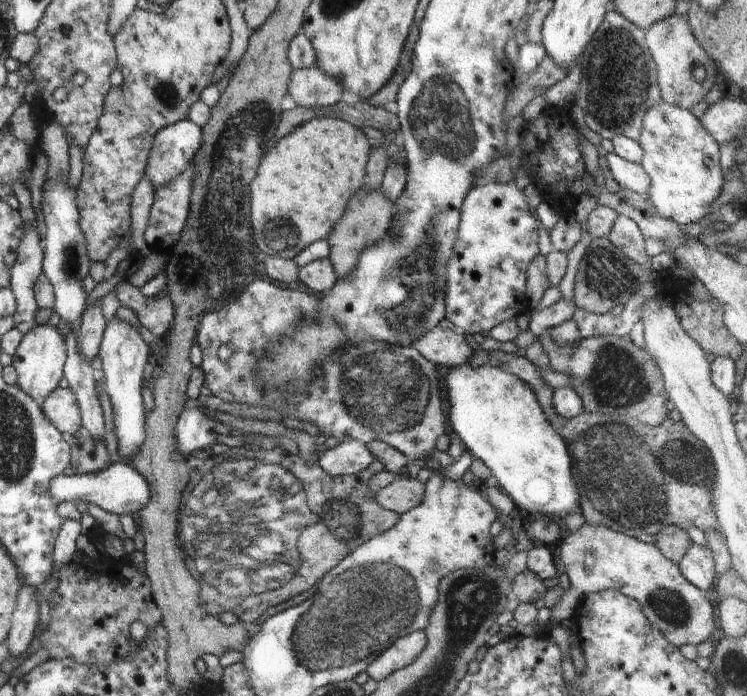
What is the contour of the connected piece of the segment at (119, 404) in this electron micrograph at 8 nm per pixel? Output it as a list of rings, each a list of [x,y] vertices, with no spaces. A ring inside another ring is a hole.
[[[117,315],[107,322],[99,348],[102,368],[98,375],[103,378],[104,389],[112,402],[114,432],[118,440],[117,459],[124,462],[131,460],[134,454],[138,454],[144,442],[147,411],[142,403],[142,387],[146,383],[143,372],[144,366],[148,366],[149,350],[149,345],[144,342],[141,334]]]

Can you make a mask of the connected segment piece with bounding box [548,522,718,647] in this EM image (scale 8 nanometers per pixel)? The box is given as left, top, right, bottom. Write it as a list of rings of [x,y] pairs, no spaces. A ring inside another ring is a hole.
[[[585,522],[572,532],[566,532],[562,537],[560,560],[566,574],[569,576],[570,588],[565,591],[556,606],[552,608],[552,620],[548,622],[550,627],[559,626],[564,620],[571,620],[571,610],[576,606],[576,601],[603,589],[617,589],[622,594],[634,598],[648,622],[662,635],[672,646],[680,647],[683,644],[700,644],[711,635],[718,636],[715,630],[713,610],[710,602],[706,599],[699,588],[688,582],[677,564],[668,560],[660,549],[653,544],[640,541],[626,534],[614,532],[604,526],[590,526]]]

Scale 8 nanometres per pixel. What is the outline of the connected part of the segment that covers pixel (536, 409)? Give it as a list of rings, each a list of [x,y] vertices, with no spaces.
[[[466,360],[464,364],[448,369],[445,385],[448,390],[446,393],[450,403],[452,430],[474,458],[482,460],[490,468],[492,482],[508,494],[516,508],[531,515],[548,517],[561,523],[570,512],[578,510],[580,496],[574,484],[572,458],[568,454],[566,442],[544,416],[530,386],[518,376],[489,363],[472,366],[471,360]]]

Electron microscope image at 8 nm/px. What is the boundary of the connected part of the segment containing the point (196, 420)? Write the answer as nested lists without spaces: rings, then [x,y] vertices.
[[[184,408],[176,423],[176,450],[184,456],[194,450],[204,448],[216,442],[217,434],[213,431],[216,422],[206,414],[202,408]]]

